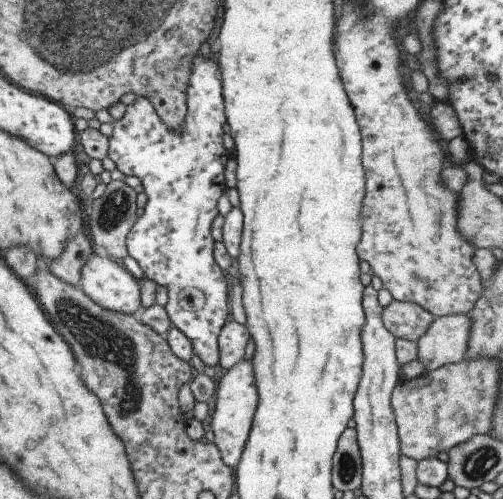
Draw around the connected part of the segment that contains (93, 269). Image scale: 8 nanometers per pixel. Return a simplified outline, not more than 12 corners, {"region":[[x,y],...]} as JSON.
{"region":[[95,250],[79,288],[99,307],[136,316],[139,282]]}

